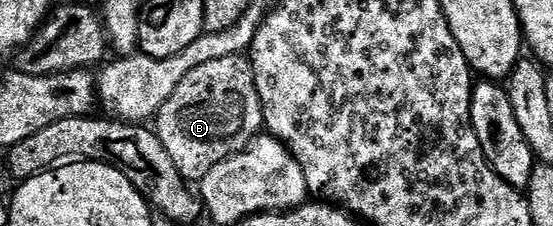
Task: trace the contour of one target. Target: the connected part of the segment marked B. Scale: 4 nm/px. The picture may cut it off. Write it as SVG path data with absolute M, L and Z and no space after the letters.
M232 54L223 60L211 60L211 64L199 64L199 68L171 92L167 104L163 104L156 116L155 132L183 177L200 180L215 164L249 149L264 125L253 63L248 57Z

